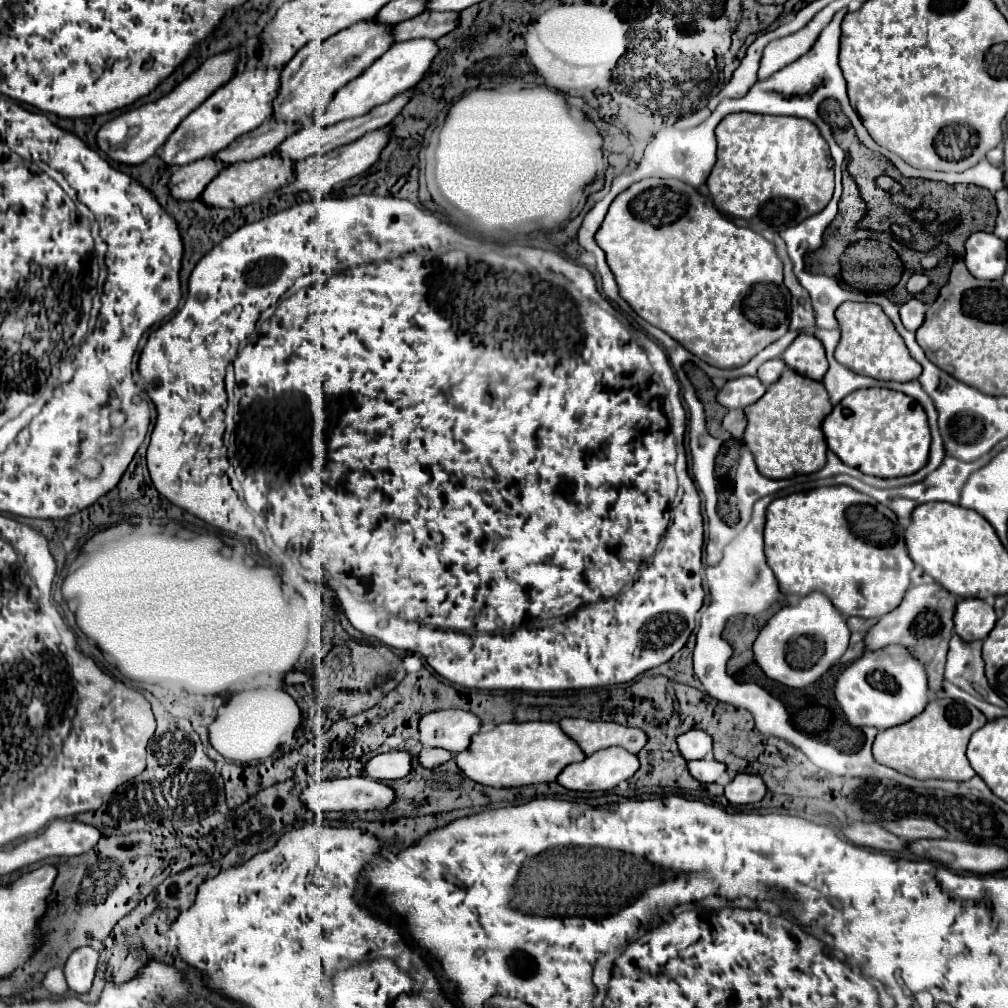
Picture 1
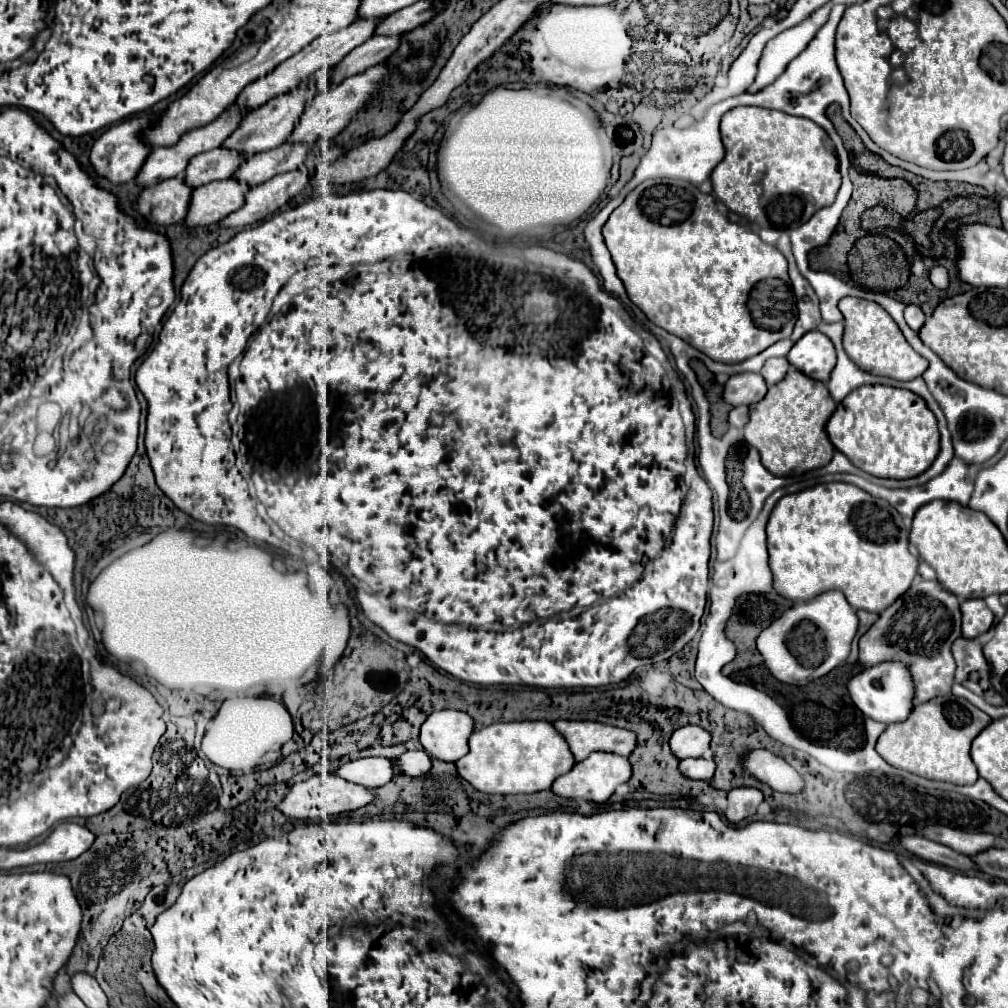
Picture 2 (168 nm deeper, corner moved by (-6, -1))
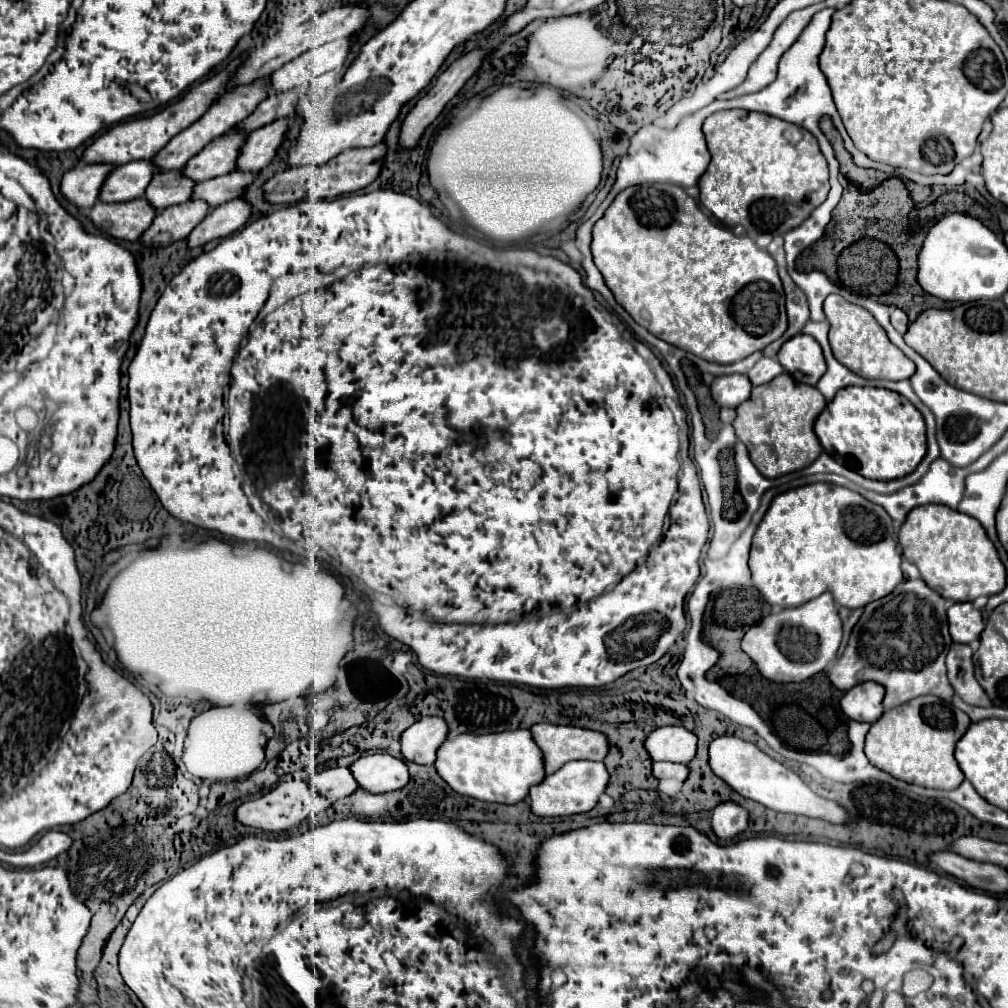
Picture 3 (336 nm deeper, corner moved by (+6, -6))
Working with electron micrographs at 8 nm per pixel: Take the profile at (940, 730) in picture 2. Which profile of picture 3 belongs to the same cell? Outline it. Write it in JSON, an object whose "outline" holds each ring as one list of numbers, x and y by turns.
{"outline":[[918,696,910,702,896,706,894,710,884,710,884,714,872,724,872,728,866,734,866,756,872,766,888,772,890,776,904,780,908,784,924,786,924,788,938,788,938,790,952,790,958,788,964,780,964,774,954,758,954,746,962,738,962,734,968,730,970,718,952,706,952,702,942,700,938,696]]}

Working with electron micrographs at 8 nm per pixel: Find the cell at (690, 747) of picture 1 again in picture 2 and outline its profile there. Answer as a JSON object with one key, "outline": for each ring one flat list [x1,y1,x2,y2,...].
{"outline":[[696,725,680,727,670,737,670,749,678,759,702,757,710,747,710,733]]}

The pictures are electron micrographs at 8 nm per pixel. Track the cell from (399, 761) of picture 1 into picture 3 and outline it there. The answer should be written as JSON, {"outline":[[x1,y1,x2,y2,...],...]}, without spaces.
{"outline":[[328,768,314,774,310,778,310,786,318,796,324,796,328,800,338,800,350,796,358,788,358,782,354,780,348,768]]}

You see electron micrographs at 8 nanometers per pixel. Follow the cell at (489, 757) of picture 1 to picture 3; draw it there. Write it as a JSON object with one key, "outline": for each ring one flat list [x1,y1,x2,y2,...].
{"outline":[[514,730,514,732,498,732,498,734,460,734,454,740,446,740,438,750,436,770,444,782,450,784,452,790,464,796,472,796,484,802,498,804,516,804,518,798,526,798,530,786,540,784,544,780,544,760,542,750,538,750,536,742,530,736,530,730]]}

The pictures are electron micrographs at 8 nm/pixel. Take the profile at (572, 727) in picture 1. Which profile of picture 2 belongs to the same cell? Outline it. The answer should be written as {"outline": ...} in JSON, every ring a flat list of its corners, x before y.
{"outline":[[554,721,554,727,568,741,576,761,586,759,594,751,608,751,628,757,636,745,636,737,628,729,596,721]]}

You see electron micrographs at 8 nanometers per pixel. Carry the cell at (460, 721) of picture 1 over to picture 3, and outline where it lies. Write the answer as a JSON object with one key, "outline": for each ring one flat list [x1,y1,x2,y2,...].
{"outline":[[428,716,412,724,400,738,402,754,416,764,434,764,440,744,446,740,448,726,438,716]]}

